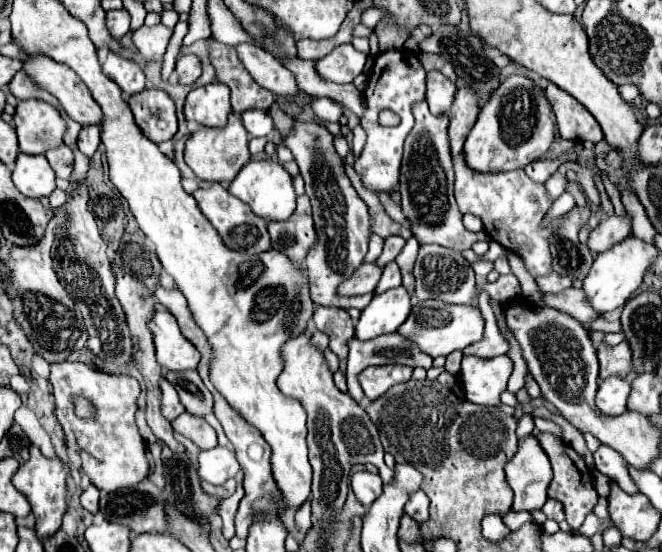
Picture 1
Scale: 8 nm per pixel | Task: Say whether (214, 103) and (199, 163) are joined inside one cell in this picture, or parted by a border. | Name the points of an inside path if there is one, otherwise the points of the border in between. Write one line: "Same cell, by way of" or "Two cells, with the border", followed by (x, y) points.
Two cells, with the border (200, 125), (208, 127), (223, 127), (227, 123), (229, 114), (232, 111)

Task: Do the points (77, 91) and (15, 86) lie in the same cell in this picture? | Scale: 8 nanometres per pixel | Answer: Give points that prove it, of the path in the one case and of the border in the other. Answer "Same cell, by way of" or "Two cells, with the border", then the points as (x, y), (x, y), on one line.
Two cells, with the border (23, 69), (27, 71), (27, 74), (43, 90), (48, 90), (55, 96), (61, 109)

